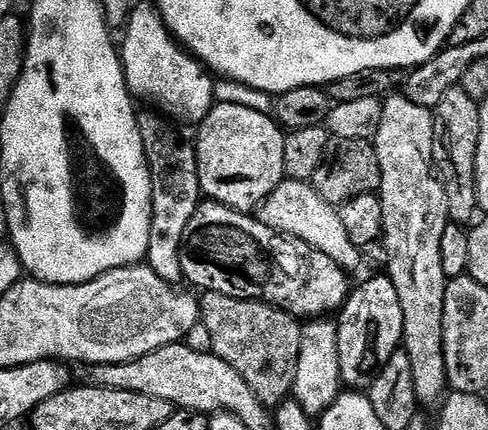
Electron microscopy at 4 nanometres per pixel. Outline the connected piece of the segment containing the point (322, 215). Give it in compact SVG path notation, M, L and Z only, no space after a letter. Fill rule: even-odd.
M285 178L278 189L274 189L270 198L256 208L254 217L262 225L278 233L291 235L292 238L318 249L318 253L326 253L326 257L330 257L330 261L334 261L334 265L344 271L355 272L355 267L360 263L362 248L354 245L354 241L350 241L347 236L346 229L342 226L339 206L323 199L311 182Z

